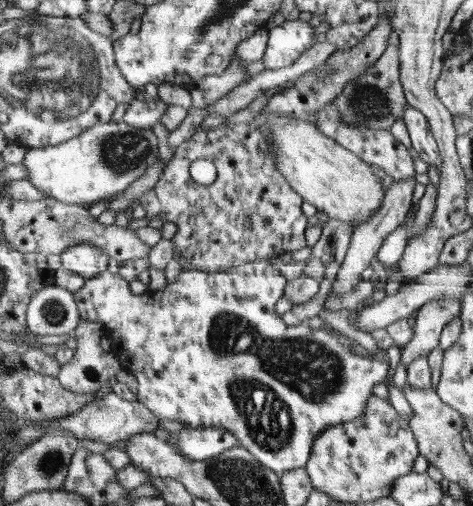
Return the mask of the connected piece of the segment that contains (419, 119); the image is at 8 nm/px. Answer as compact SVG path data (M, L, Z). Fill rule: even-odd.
M405 104L402 120L406 126L411 146L417 152L417 158L439 171L441 157L425 116L417 108L411 108L409 104Z

